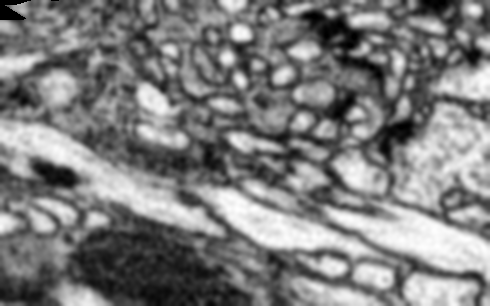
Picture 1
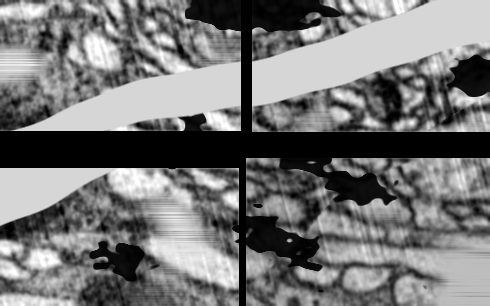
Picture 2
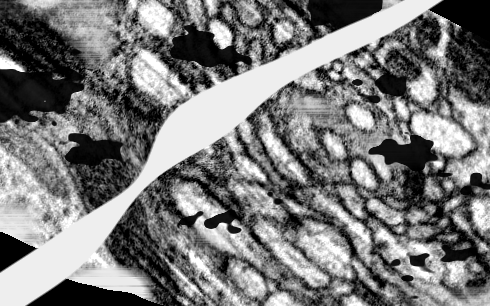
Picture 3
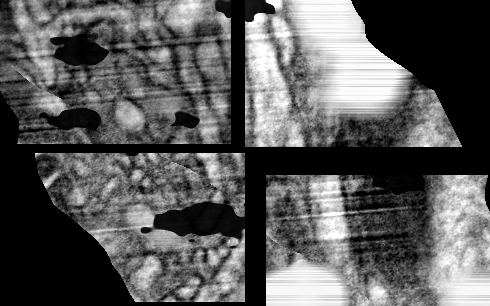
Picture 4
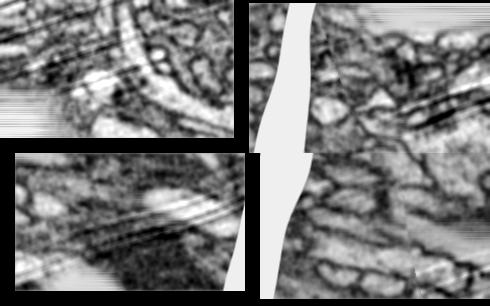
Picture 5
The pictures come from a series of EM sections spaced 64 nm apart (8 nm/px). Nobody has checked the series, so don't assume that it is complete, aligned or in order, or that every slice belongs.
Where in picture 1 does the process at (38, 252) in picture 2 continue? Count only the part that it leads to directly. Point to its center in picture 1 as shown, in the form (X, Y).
(94, 219)

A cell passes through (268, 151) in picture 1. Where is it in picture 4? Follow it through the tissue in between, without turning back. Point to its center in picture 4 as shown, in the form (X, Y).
(209, 132)

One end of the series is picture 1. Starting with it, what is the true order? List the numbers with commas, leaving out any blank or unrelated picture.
1, 4, 5, 2, 3

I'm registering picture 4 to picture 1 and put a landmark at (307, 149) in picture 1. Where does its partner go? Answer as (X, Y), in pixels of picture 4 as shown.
(184, 60)

